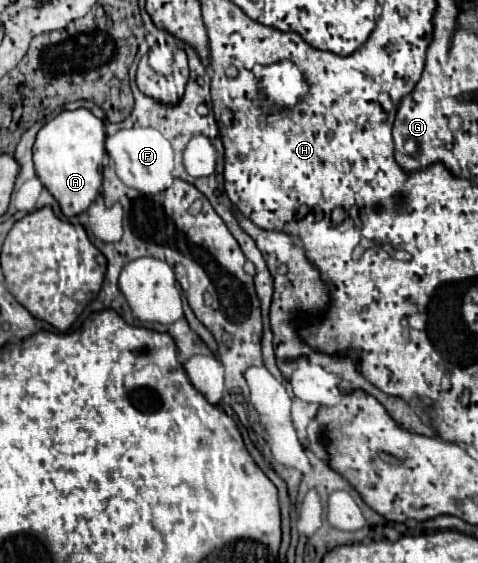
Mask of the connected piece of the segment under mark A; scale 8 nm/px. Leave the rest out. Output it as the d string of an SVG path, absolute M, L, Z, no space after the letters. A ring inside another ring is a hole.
M79 108L73 112L65 110L39 130L39 138L35 138L35 174L59 202L63 216L71 218L85 212L97 198L103 180L103 156L103 122L95 118L87 108Z

